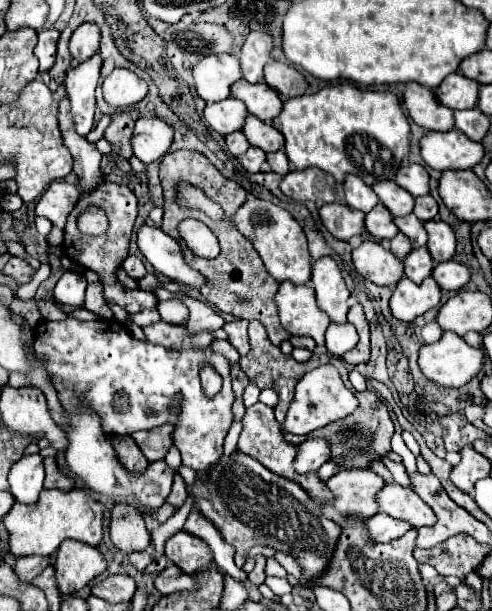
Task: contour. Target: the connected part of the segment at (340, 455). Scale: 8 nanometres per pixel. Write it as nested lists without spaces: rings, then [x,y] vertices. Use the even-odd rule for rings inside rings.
[[[355,391],[353,395],[359,399],[359,407],[355,409],[353,415],[335,421],[315,429],[315,433],[309,433],[305,437],[301,435],[294,435],[285,433],[284,438],[291,443],[303,443],[305,439],[313,439],[313,437],[325,437],[331,441],[331,451],[333,451],[333,459],[339,461],[343,465],[343,469],[363,469],[369,467],[371,459],[379,459],[381,455],[387,455],[391,451],[391,435],[393,435],[393,421],[389,417],[387,407],[383,405],[383,401],[377,397],[377,393],[373,391]]]

